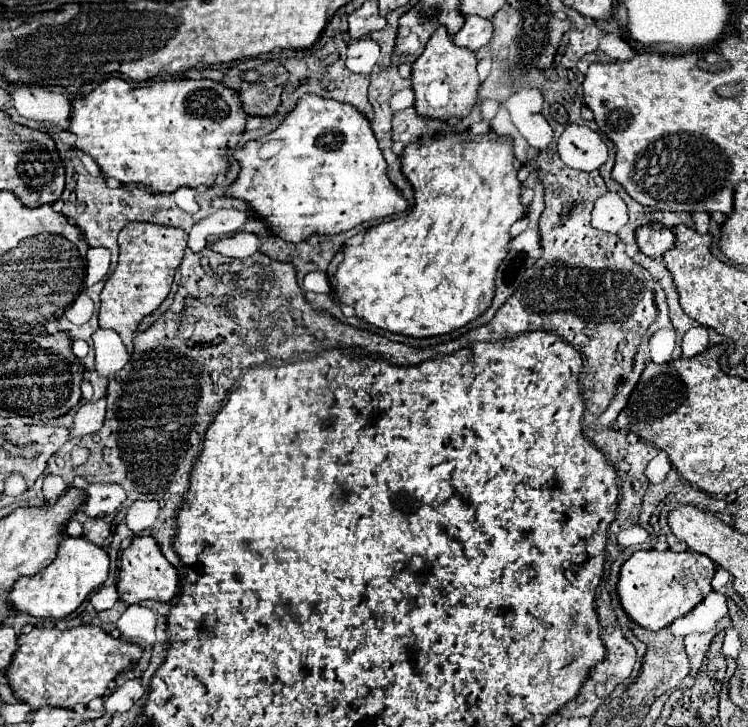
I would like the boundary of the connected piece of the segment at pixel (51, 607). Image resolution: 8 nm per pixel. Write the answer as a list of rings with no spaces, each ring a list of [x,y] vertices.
[[[65,537],[61,541],[57,557],[37,575],[21,577],[9,591],[9,601],[15,609],[35,615],[35,617],[53,617],[61,619],[73,613],[85,597],[99,585],[105,583],[109,573],[109,555],[89,541],[87,537]]]

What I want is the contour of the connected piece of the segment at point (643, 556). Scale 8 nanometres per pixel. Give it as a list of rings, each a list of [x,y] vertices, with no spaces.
[[[635,551],[621,567],[617,593],[621,599],[623,609],[627,615],[639,623],[641,627],[647,627],[651,631],[659,631],[667,625],[671,625],[677,617],[683,617],[687,611],[691,611],[711,589],[711,579],[715,575],[715,563],[693,551]]]

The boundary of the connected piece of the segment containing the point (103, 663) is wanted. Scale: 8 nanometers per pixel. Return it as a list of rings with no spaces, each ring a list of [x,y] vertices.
[[[79,625],[73,629],[45,629],[45,627],[35,627],[31,633],[27,635],[19,635],[17,639],[17,653],[13,655],[11,665],[7,667],[7,681],[9,687],[13,691],[13,695],[27,703],[31,709],[39,709],[39,707],[67,707],[73,709],[75,705],[83,703],[87,705],[91,699],[95,697],[103,697],[107,693],[109,683],[123,673],[127,667],[131,667],[133,663],[139,661],[141,657],[141,647],[135,643],[127,643],[127,641],[119,641],[115,637],[111,637],[109,633],[105,633],[103,629],[95,627],[95,625]]]

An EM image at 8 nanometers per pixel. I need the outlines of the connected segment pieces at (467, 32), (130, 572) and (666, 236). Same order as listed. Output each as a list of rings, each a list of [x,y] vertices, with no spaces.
[[[469,15],[465,19],[465,25],[461,27],[461,31],[457,31],[453,35],[453,41],[461,47],[469,47],[471,51],[477,51],[479,47],[487,45],[493,37],[493,23],[491,19],[485,17],[477,17],[477,15]]]
[[[135,535],[133,543],[121,555],[121,569],[117,581],[119,599],[127,605],[141,603],[145,599],[153,601],[171,601],[177,593],[177,571],[175,567],[163,557],[157,541],[149,535]]]
[[[661,223],[643,225],[637,229],[635,235],[637,235],[639,249],[649,257],[661,257],[665,251],[669,251],[675,245],[673,229],[661,225]]]

